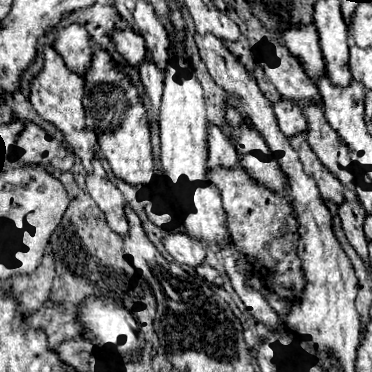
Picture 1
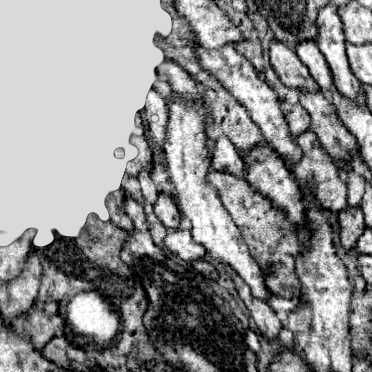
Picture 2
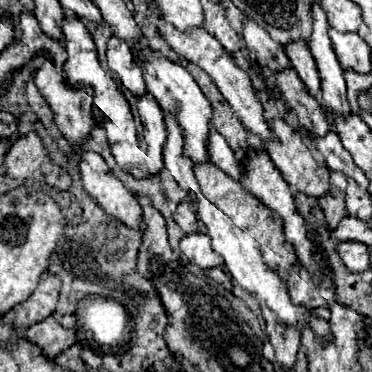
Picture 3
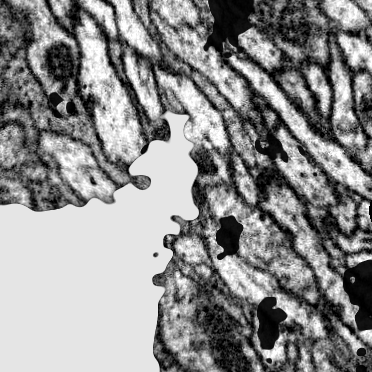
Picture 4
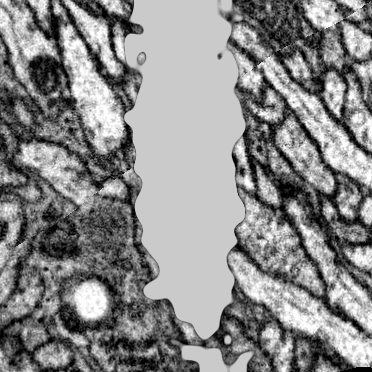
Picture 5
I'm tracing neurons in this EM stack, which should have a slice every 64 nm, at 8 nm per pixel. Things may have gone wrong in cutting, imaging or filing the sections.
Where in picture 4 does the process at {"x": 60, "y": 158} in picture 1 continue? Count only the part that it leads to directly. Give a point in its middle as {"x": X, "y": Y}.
{"x": 3, "y": 148}

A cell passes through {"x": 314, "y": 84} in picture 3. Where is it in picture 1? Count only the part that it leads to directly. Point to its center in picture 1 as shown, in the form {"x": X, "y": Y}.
{"x": 302, "y": 41}

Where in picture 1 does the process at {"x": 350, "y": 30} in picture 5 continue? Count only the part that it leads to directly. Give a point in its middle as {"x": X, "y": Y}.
{"x": 371, "y": 67}

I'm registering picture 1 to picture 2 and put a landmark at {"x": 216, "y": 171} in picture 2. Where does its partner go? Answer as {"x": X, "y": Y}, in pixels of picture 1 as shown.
{"x": 215, "y": 174}

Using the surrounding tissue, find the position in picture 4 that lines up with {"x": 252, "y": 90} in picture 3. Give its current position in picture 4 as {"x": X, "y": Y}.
{"x": 257, "y": 98}

